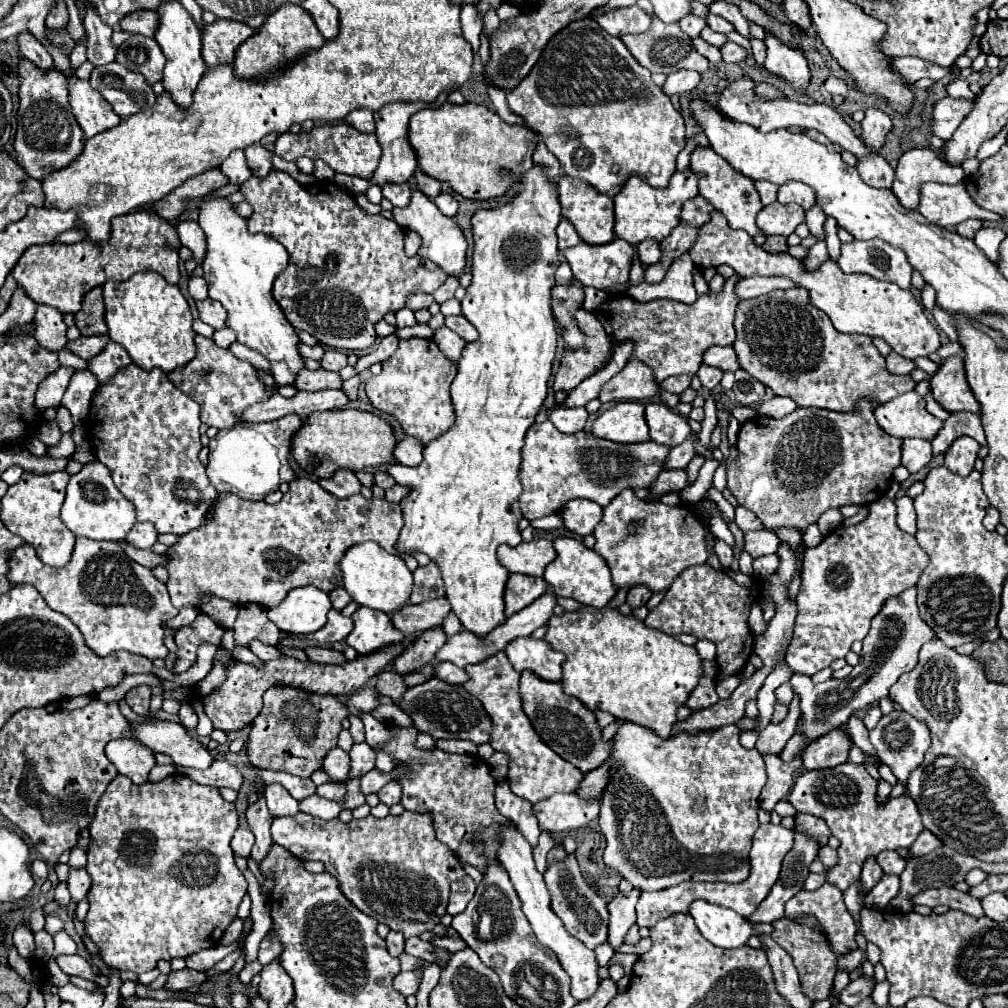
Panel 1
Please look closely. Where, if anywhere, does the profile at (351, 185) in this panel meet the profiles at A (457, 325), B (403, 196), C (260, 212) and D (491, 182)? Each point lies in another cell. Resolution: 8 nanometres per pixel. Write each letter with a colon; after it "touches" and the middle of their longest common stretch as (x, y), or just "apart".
A: apart
B: touches (397, 183)
C: touches (342, 187)
D: touches (407, 137)

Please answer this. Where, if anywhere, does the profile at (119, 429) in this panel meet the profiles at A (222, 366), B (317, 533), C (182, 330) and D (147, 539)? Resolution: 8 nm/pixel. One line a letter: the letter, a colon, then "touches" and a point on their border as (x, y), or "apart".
A: touches (186, 396)
B: touches (202, 519)
C: touches (148, 370)
D: touches (151, 524)

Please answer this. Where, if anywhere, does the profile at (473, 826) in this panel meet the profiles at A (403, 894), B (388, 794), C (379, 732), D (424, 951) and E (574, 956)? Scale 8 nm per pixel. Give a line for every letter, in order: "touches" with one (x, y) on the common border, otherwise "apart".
A: touches (435, 832)
B: touches (401, 788)
C: touches (390, 737)
D: apart
E: touches (500, 843)

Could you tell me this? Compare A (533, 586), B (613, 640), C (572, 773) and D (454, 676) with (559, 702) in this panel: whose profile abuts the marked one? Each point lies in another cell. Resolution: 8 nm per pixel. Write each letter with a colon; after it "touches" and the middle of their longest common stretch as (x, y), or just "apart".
A: apart
B: touches (576, 698)
C: touches (538, 734)
D: apart

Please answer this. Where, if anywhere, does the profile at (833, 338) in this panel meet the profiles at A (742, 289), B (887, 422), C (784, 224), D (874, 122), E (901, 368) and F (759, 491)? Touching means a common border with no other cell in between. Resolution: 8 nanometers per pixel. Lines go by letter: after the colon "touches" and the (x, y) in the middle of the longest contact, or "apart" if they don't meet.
A: touches (766, 293)
B: touches (896, 396)
C: apart
D: apart
E: touches (893, 372)
F: touches (840, 411)

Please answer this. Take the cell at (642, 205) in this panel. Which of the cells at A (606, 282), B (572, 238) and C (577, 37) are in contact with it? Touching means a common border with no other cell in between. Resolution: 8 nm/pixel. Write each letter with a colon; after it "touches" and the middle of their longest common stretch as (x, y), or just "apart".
A: touches (626, 240)
B: apart
C: touches (646, 182)

